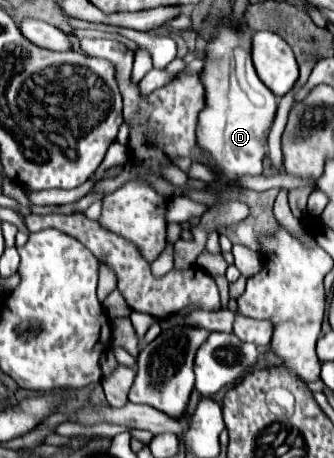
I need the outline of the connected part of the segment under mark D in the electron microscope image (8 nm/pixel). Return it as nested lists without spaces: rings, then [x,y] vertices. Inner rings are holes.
[[[230,24],[228,28],[220,28],[218,34],[210,40],[208,46],[208,64],[202,70],[202,80],[206,84],[206,108],[198,116],[198,144],[210,152],[208,164],[214,166],[226,182],[234,182],[244,174],[262,174],[262,158],[267,154],[267,147],[263,143],[266,130],[271,127],[276,114],[276,96],[260,82],[256,70],[250,60],[250,32],[248,30],[234,30]]]

